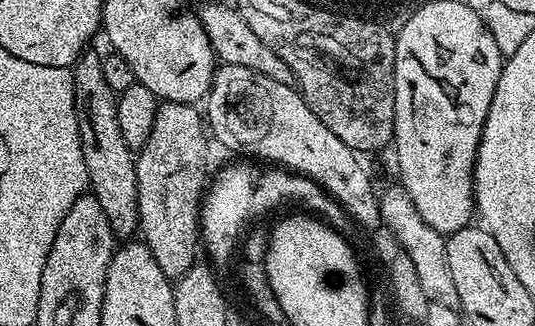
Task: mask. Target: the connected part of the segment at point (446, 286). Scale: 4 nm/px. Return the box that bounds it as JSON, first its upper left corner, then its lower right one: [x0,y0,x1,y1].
[379,185,460,308]

